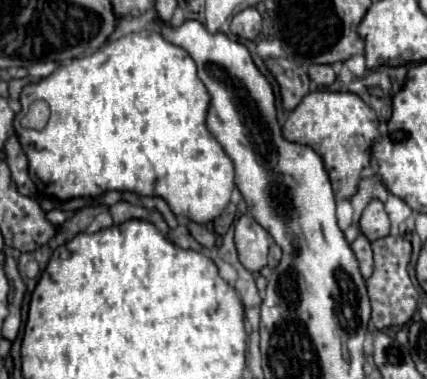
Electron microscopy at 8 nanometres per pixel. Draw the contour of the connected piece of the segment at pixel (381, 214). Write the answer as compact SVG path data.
M372 199L360 217L360 231L368 237L368 241L376 241L380 237L386 237L390 233L390 219L384 211L382 201Z

